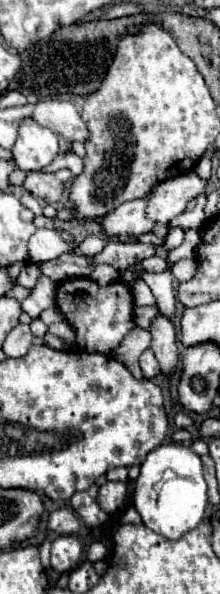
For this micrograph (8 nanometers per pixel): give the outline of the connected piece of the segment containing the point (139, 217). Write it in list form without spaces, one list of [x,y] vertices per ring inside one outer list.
[[[147,198],[121,204],[101,220],[101,234],[107,238],[131,238],[149,232],[155,224],[145,218]]]

